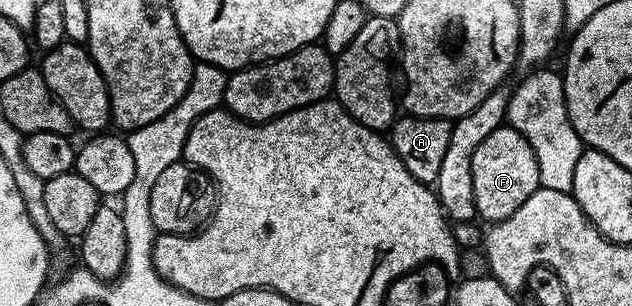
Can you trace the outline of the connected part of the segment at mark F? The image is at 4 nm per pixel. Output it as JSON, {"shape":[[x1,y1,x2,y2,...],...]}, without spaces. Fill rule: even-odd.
{"shape":[[502,124,480,147,476,147,476,155,472,155,472,191,476,199,478,217,486,223,503,221,528,199,540,187,540,171,536,163,536,155,520,135,520,131,510,128,509,124]]}

